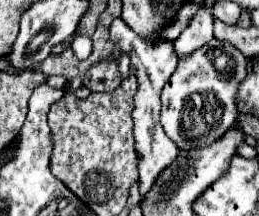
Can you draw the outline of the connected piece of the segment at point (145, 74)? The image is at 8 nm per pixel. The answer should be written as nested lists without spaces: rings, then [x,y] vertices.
[[[116,18],[110,26],[110,36],[114,40],[114,44],[122,50],[122,54],[126,54],[132,64],[136,66],[136,78],[138,78],[138,92],[134,94],[134,110],[132,110],[132,118],[134,118],[134,148],[138,154],[138,168],[140,168],[140,198],[144,198],[150,192],[150,186],[154,186],[154,180],[158,180],[158,174],[162,174],[162,170],[166,170],[166,166],[170,166],[170,162],[174,162],[174,158],[178,156],[178,148],[174,146],[174,142],[164,134],[162,124],[160,124],[160,94],[164,84],[170,80],[172,72],[176,70],[176,54],[174,54],[173,43],[164,41],[157,45],[146,44],[146,40],[142,40],[138,34],[134,34],[126,22],[122,22],[120,18]]]

